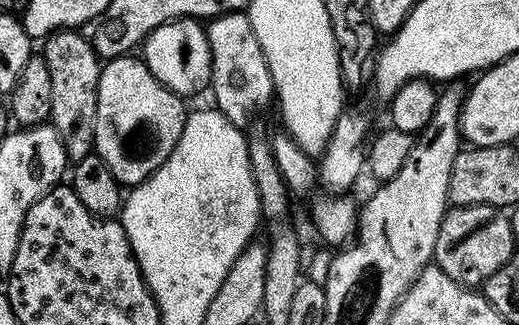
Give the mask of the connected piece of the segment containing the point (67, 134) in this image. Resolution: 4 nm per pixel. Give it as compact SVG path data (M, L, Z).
M58 30L44 38L41 56L46 61L53 82L53 107L50 124L54 125L68 158L72 162L85 159L95 148L97 123L97 91L101 61L90 40L78 30Z

